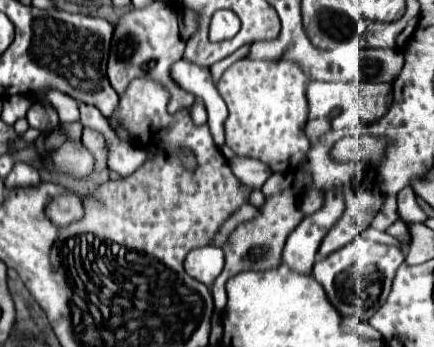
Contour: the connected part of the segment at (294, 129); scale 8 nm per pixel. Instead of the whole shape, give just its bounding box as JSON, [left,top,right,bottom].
[218,60,331,172]

